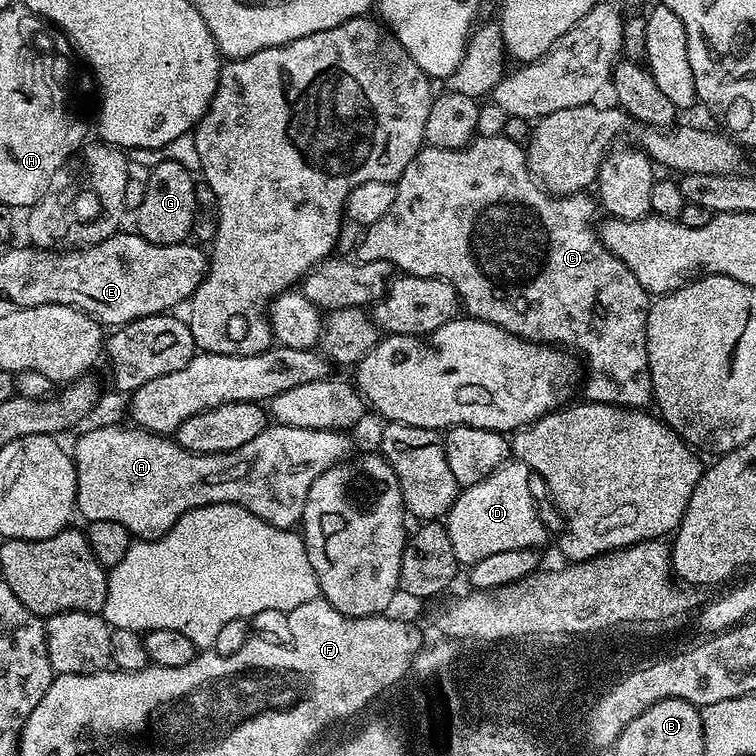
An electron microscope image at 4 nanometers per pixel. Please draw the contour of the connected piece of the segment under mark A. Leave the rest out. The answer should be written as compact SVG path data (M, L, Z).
M121 422L110 426L102 426L101 429L90 430L89 432L80 432L77 435L76 445L71 445L70 455L73 462L76 463L76 512L79 515L84 515L85 521L88 522L93 520L98 522L118 522L121 526L126 526L126 530L132 533L133 537L141 540L156 540L160 536L164 536L172 529L174 522L178 522L178 518L182 518L182 514L186 514L195 508L210 506L211 504L237 504L250 514L254 514L274 526L295 529L303 521L306 498L310 494L310 486L314 486L314 480L326 470L330 470L341 463L351 453L348 451L352 448L352 440L348 437L351 435L344 432L302 430L298 426L273 423L271 426L264 428L262 434L258 434L258 438L246 442L246 447L248 448L248 480L236 480L236 456L233 452L213 452L211 454L207 452L191 452L183 448L181 444L177 444L175 439L169 438L167 435L148 432L146 429L137 426L129 426L130 428L127 428L126 425L128 424Z

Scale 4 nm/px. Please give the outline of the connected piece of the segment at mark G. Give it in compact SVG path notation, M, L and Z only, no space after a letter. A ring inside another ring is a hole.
M178 162L156 164L144 180L142 206L134 210L135 231L155 244L182 244L189 239L196 220L196 184L185 165Z

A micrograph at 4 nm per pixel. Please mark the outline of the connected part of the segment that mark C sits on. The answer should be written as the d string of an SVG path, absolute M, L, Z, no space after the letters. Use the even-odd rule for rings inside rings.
M503 134L498 136L486 136L472 141L466 148L434 148L421 147L420 152L406 166L406 170L400 179L395 181L396 197L390 210L376 224L367 225L364 241L357 246L355 255L366 262L386 262L393 269L410 276L433 276L439 280L448 280L456 287L461 301L476 300L476 308L479 315L486 322L498 326L515 336L521 336L523 340L534 340L538 344L551 344L565 350L571 350L581 361L588 363L588 377L583 377L582 388L589 401L594 404L616 404L619 408L647 409L653 403L652 379L648 369L648 351L646 350L646 318L650 307L650 293L644 289L642 282L634 278L634 270L622 262L622 258L615 256L600 240L597 225L592 225L592 219L598 213L598 204L591 195L577 194L575 196L551 196L542 187L539 180L528 169L528 153L521 145L510 141ZM508 188L520 188L520 240L512 240L512 228L508 224L496 224L495 204L508 196ZM536 260L536 272L528 272L532 263ZM515 268L521 268L524 273L512 272Z

